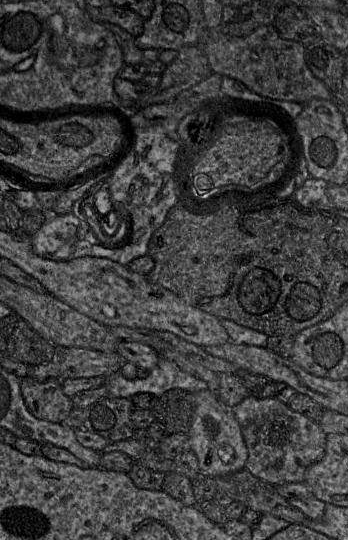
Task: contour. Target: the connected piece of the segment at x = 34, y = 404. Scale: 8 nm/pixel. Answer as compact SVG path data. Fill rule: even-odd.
M29 376L19 379L25 405L37 419L61 423L74 408L60 383L40 383Z

